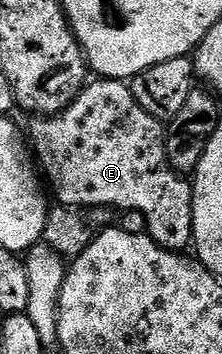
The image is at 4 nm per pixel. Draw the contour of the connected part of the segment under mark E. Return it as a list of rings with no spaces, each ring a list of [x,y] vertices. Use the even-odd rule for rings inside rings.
[[[100,77],[95,81],[64,111],[37,118],[32,127],[30,147],[54,199],[56,194],[55,202],[66,207],[110,207],[120,213],[137,211],[146,217],[147,234],[159,247],[187,252],[194,233],[192,185],[170,165],[165,124],[138,105],[125,80]]]

